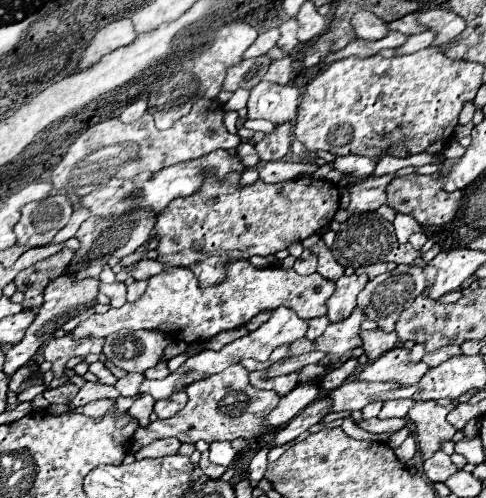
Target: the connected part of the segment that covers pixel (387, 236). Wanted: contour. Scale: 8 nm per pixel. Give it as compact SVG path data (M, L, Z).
M362 213L362 215L350 217L348 221L344 221L340 225L340 231L336 233L334 245L330 249L332 249L332 255L336 257L336 261L340 265L354 267L354 269L358 269L362 265L372 265L372 263L378 263L378 261L394 261L394 263L412 265L414 259L422 255L410 243L400 245L396 235L394 235L392 223L382 219L378 213Z

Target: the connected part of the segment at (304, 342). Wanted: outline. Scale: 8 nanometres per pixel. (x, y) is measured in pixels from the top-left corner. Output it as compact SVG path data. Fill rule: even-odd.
M356 307L352 311L352 315L340 323L330 323L326 327L326 331L314 339L314 341L308 341L308 339L298 339L290 345L290 355L302 355L302 353L308 353L308 351L322 351L326 353L324 361L320 361L322 365L330 365L334 361L338 361L344 353L348 353L350 349L354 347L360 347L362 345L362 339L360 339L360 325L362 321L366 319L364 311L360 307Z

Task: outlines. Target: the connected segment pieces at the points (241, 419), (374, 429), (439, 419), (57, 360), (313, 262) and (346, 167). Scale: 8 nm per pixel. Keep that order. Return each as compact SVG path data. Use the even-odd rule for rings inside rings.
M232 365L218 375L212 375L208 379L188 385L190 399L186 407L176 417L156 419L148 427L138 427L134 431L134 439L140 445L148 445L164 437L176 437L178 441L192 443L192 445L196 445L200 439L206 443L232 441L236 437L244 437L248 441L258 439L262 433L266 433L262 429L262 423L266 415L278 405L280 395L252 387L248 381L244 381L244 377L236 377L236 375L242 375L240 371L246 371L246 369L242 365Z
M358 419L354 421L358 427L362 427L368 433L388 433L388 431L398 431L406 425L404 419Z
M424 401L416 403L408 417L416 423L416 441L422 453L422 461L430 459L444 441L450 441L456 429L446 421L446 415L456 405L452 401Z
M64 335L62 339L54 337L44 347L44 359L52 363L54 377L62 377L68 359L72 359L76 355L88 355L90 351L92 351L92 337L76 341L72 335Z
M304 251L296 263L294 263L294 271L296 273L302 273L302 275L308 275L308 273L314 273L316 271L316 265L318 265L318 257L312 255L312 251Z
M344 155L344 157L336 157L332 161L334 169L354 177L354 179L364 179L368 175L374 173L374 161L368 161L366 157L360 157L360 155Z

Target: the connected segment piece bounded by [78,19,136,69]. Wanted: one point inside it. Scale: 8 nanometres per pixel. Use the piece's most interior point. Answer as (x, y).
(120, 33)

